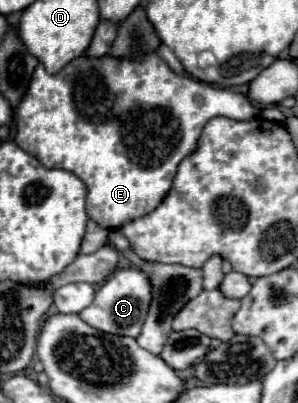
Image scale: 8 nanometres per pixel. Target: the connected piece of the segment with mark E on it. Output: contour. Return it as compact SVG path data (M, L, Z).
M156 52L144 54L142 60L114 58L114 56L108 56L108 54L100 56L100 58L88 58L86 54L82 54L82 56L74 58L70 64L66 64L58 74L48 74L42 64L36 66L36 70L32 74L32 80L30 80L30 86L28 86L26 94L22 96L18 108L16 108L16 142L18 142L18 146L22 146L22 150L26 150L34 158L38 158L38 162L42 162L42 166L62 168L62 170L68 170L68 172L76 174L78 178L82 178L82 182L88 188L88 196L86 196L86 214L88 214L88 218L98 222L102 228L114 230L114 228L118 228L118 226L122 226L122 224L126 224L126 222L130 222L134 218L146 216L148 212L152 212L164 200L164 196L168 194L168 190L170 190L170 186L174 182L178 164L182 162L182 158L186 158L188 154L192 154L196 150L198 136L200 136L202 128L206 126L206 122L210 118L226 116L226 118L232 118L232 120L250 120L258 112L260 110L244 94L204 84L204 82L200 82L200 80L196 80L192 76L176 74L174 70L170 70L170 66Z

